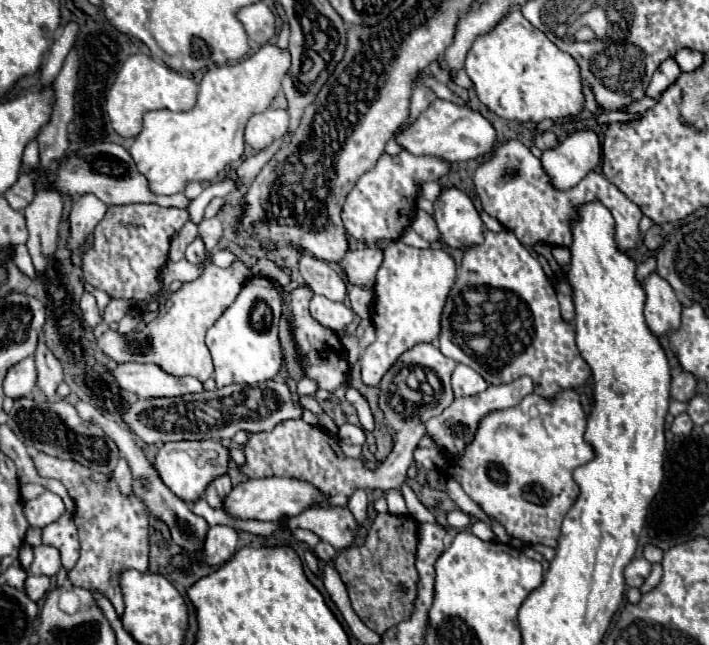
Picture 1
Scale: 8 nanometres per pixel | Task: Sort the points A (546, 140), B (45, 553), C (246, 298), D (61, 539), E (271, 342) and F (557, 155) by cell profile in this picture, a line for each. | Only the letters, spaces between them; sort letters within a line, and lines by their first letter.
A
B
C E
D
F

